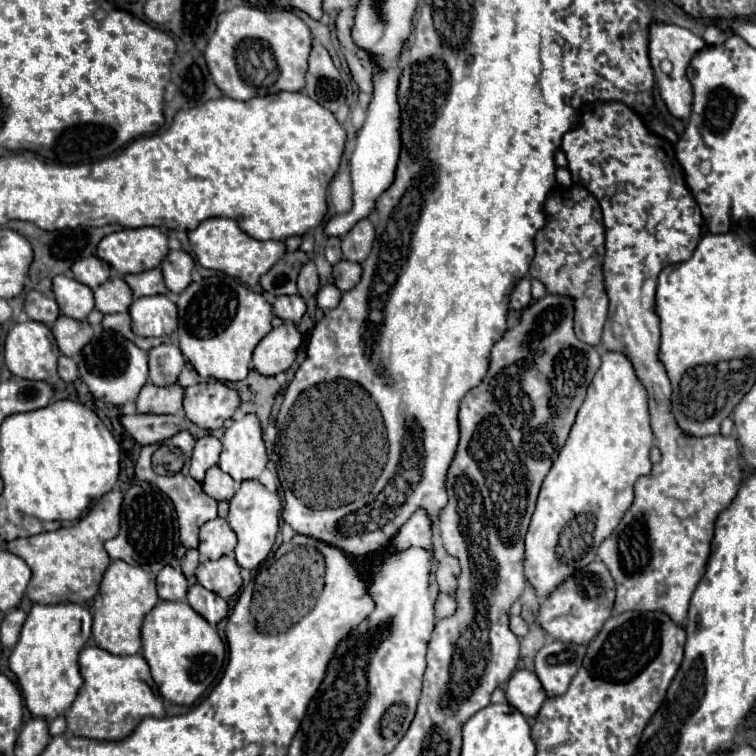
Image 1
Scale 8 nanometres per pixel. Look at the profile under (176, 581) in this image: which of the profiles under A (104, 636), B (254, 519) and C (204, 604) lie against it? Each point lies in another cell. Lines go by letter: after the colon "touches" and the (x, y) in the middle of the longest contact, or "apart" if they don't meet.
A: touches (157, 593)
B: apart
C: touches (187, 590)

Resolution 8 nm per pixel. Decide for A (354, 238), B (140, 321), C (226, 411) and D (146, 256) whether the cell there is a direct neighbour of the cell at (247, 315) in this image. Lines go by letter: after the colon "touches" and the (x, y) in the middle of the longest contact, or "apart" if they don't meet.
A: apart
B: touches (177, 315)
C: touches (216, 379)
D: apart

